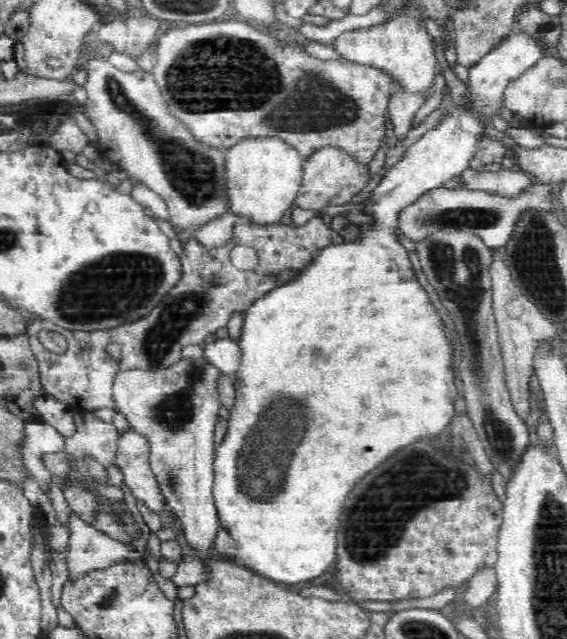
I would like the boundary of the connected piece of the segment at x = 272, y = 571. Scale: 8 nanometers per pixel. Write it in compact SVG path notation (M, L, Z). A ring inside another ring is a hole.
M519 31L504 37L504 40L486 54L477 66L469 70L468 86L470 86L472 109L466 112L454 108L453 114L448 120L442 122L442 125L438 125L435 129L426 132L420 140L408 148L402 160L384 175L384 178L370 196L374 199L374 206L367 212L375 218L374 223L366 226L369 229L363 228L364 232L361 234L360 240L331 244L329 249L324 249L319 254L317 261L298 281L289 286L284 286L282 289L274 290L273 293L266 294L266 297L256 300L246 310L242 334L240 334L240 340L237 342L240 355L239 365L233 372L234 404L224 412L228 421L226 434L218 444L214 444L213 499L220 526L234 541L238 549L237 558L248 571L282 585L298 584L298 582L306 585L306 582L324 576L336 562L338 522L340 522L340 516L342 516L342 508L348 502L348 494L356 488L356 484L366 476L366 472L378 468L394 450L410 444L412 440L416 440L420 436L438 435L448 426L456 409L455 402L460 394L456 387L456 376L454 377L454 371L450 367L452 350L443 331L440 317L412 270L406 249L394 235L394 230L397 228L397 214L400 209L420 198L425 192L442 188L450 178L460 177L466 172L472 153L477 146L479 134L484 130L482 120L490 118L494 114L494 110L502 108L502 93L509 81L522 76L522 74L540 64L544 58L548 57L547 50L548 48L535 38Z

